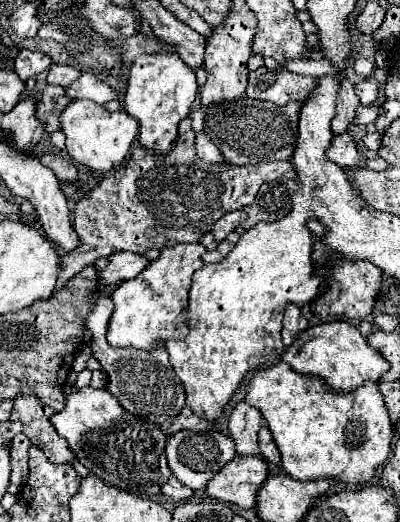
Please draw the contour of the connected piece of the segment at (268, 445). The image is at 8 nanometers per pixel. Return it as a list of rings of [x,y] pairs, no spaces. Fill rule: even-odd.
[[[262,425],[264,429],[260,429],[260,453],[264,455],[264,459],[272,465],[272,467],[280,467],[280,453],[278,453],[278,447],[268,431],[266,425]]]

